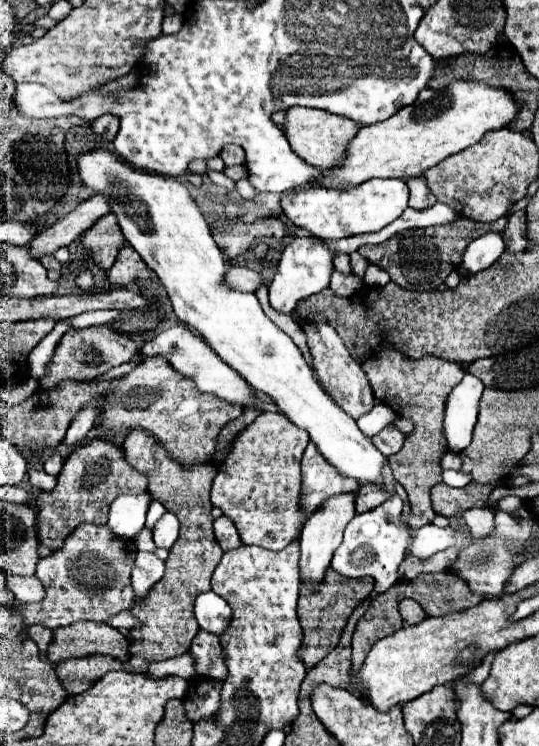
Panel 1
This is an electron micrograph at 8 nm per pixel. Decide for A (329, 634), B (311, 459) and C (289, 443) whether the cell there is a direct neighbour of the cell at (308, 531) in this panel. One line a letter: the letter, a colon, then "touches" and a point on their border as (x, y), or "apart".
A: touches (322, 577)
B: touches (329, 498)
C: touches (302, 528)

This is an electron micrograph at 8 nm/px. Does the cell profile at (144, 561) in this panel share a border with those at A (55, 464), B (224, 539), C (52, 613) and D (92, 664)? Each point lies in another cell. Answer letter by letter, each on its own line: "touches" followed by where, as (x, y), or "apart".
A: apart
B: apart
C: touches (131, 578)
D: touches (154, 583)

